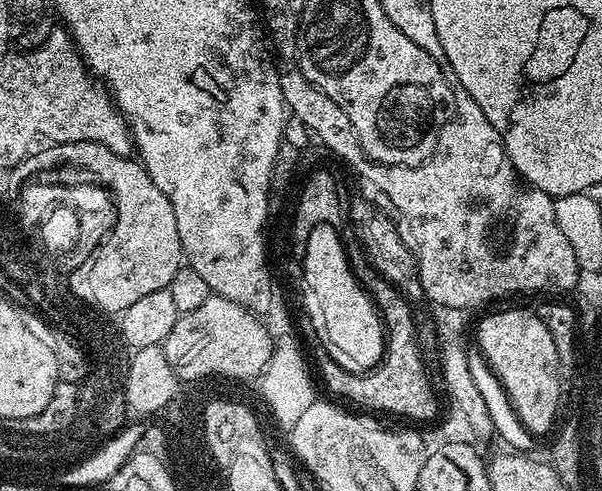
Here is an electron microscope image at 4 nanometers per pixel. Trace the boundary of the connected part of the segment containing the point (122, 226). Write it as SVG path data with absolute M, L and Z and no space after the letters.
M68 142L67 144L52 144L49 146L39 147L36 154L32 154L26 159L26 168L22 168L22 172L18 172L18 176L26 176L29 181L35 178L53 178L60 184L97 184L99 188L106 189L111 196L114 197L114 227L110 230L110 235L98 245L101 250L100 258L94 266L92 272L92 290L96 294L96 298L102 302L100 310L105 314L121 314L124 310L128 310L128 306L132 306L132 302L137 302L140 298L145 298L147 294L152 294L152 290L160 290L161 288L169 288L172 282L172 274L176 274L176 270L183 267L184 257L182 255L182 239L176 230L176 214L172 210L172 202L168 202L168 198L164 198L164 190L160 190L160 186L156 186L156 182L152 182L152 178L148 174L148 170L137 159L130 156L121 156L116 154L116 150L108 150L108 146L100 146L100 142Z

